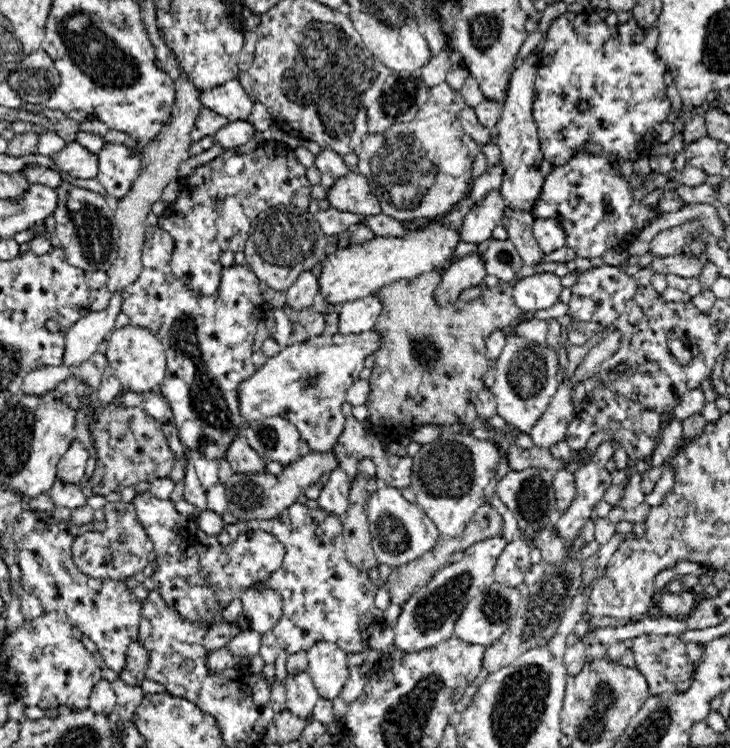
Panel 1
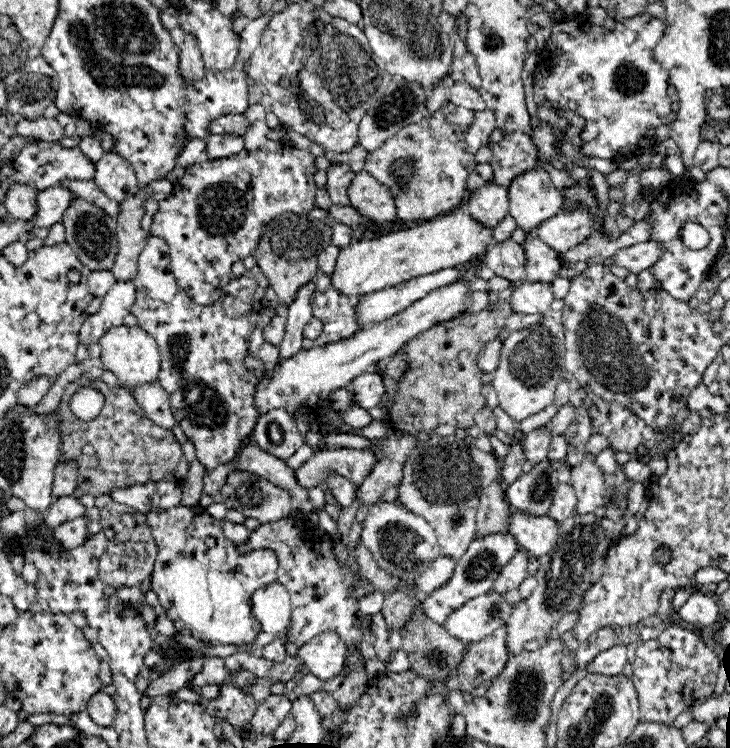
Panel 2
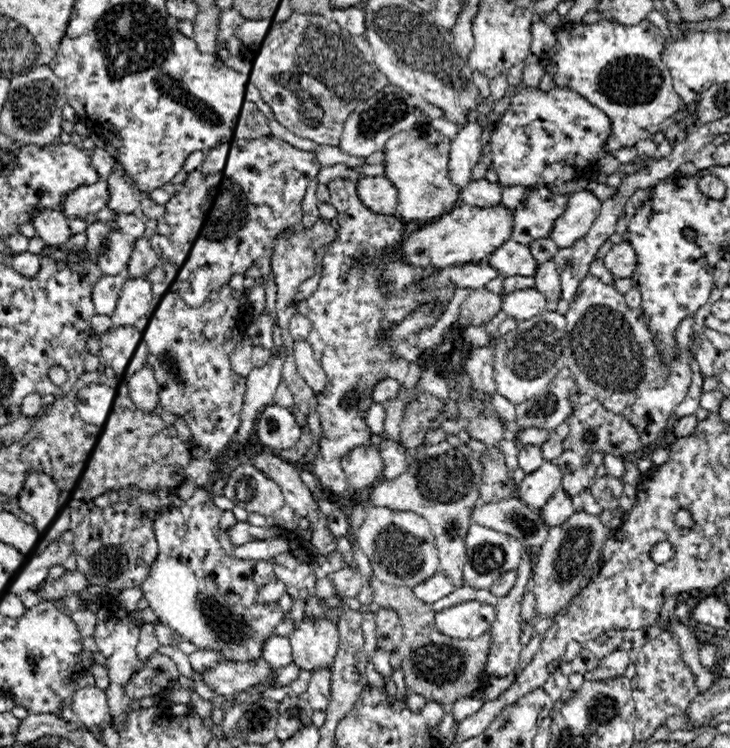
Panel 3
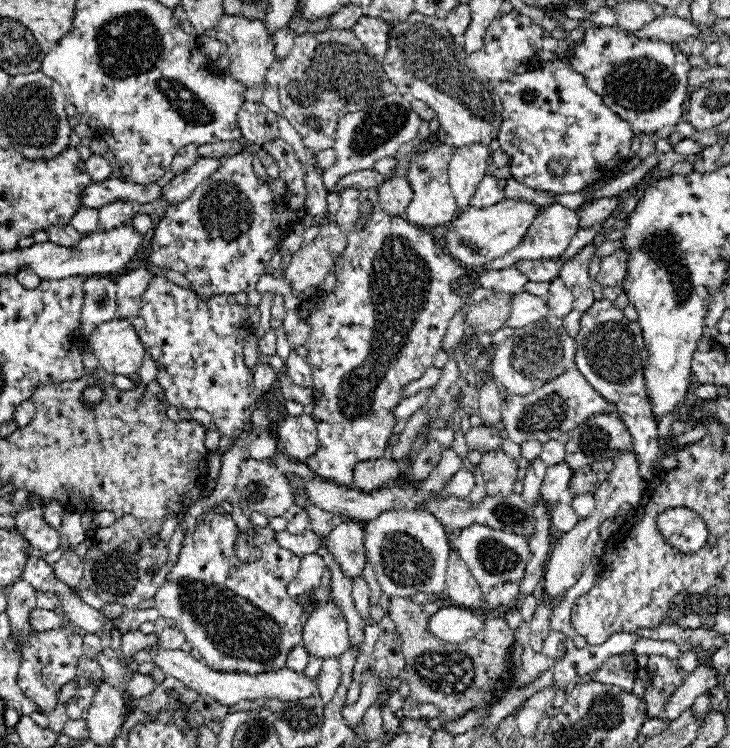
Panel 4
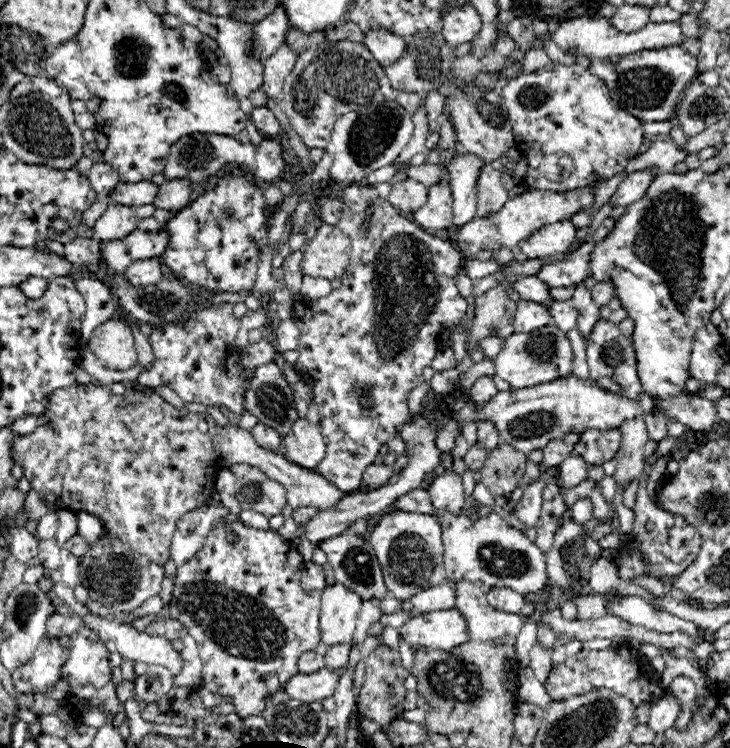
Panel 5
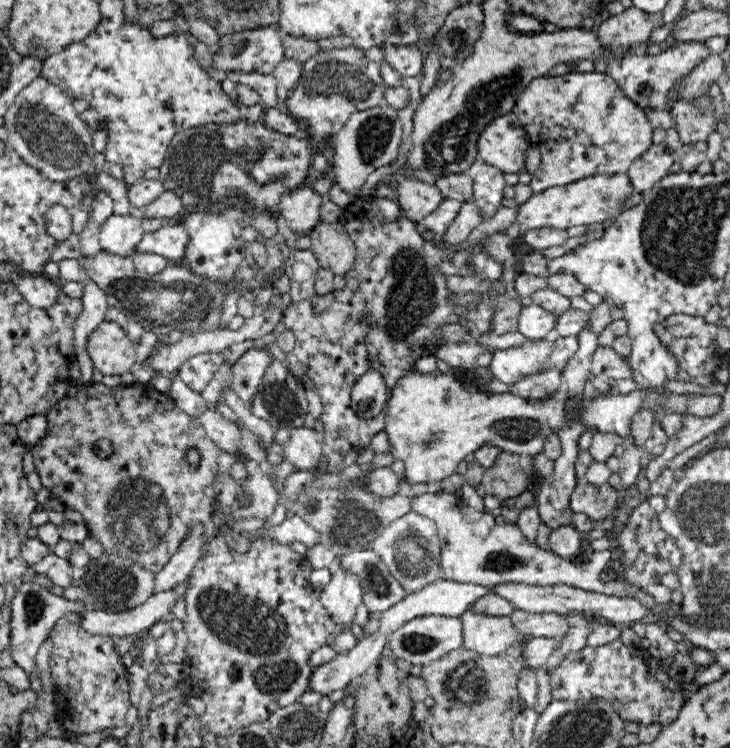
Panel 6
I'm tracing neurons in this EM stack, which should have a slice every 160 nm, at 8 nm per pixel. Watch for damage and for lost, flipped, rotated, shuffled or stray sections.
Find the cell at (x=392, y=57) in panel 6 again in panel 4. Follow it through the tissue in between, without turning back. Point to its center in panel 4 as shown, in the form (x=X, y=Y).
(x=372, y=32)

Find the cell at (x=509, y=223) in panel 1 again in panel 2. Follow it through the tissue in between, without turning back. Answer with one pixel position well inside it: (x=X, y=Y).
(x=542, y=263)

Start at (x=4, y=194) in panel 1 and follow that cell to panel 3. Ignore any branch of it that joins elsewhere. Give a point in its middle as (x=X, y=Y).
(x=51, y=226)

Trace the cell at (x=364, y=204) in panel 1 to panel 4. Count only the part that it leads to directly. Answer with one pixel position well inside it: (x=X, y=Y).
(x=394, y=196)

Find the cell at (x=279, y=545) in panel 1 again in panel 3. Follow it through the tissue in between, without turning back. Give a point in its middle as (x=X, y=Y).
(x=195, y=587)

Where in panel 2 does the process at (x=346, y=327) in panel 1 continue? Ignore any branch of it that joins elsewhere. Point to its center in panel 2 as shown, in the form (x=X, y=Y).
(x=374, y=308)

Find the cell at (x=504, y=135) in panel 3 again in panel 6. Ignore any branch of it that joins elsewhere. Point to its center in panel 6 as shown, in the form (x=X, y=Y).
(x=583, y=125)

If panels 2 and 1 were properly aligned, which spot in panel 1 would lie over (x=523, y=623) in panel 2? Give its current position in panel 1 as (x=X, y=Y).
(x=523, y=623)

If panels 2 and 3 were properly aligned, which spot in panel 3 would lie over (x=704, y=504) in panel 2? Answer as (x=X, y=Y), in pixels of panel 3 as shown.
(x=702, y=503)

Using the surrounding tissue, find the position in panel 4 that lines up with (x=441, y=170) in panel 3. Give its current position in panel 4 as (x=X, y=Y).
(x=446, y=172)

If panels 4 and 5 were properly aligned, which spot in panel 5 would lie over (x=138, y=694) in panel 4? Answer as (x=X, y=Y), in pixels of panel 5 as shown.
(x=138, y=694)

